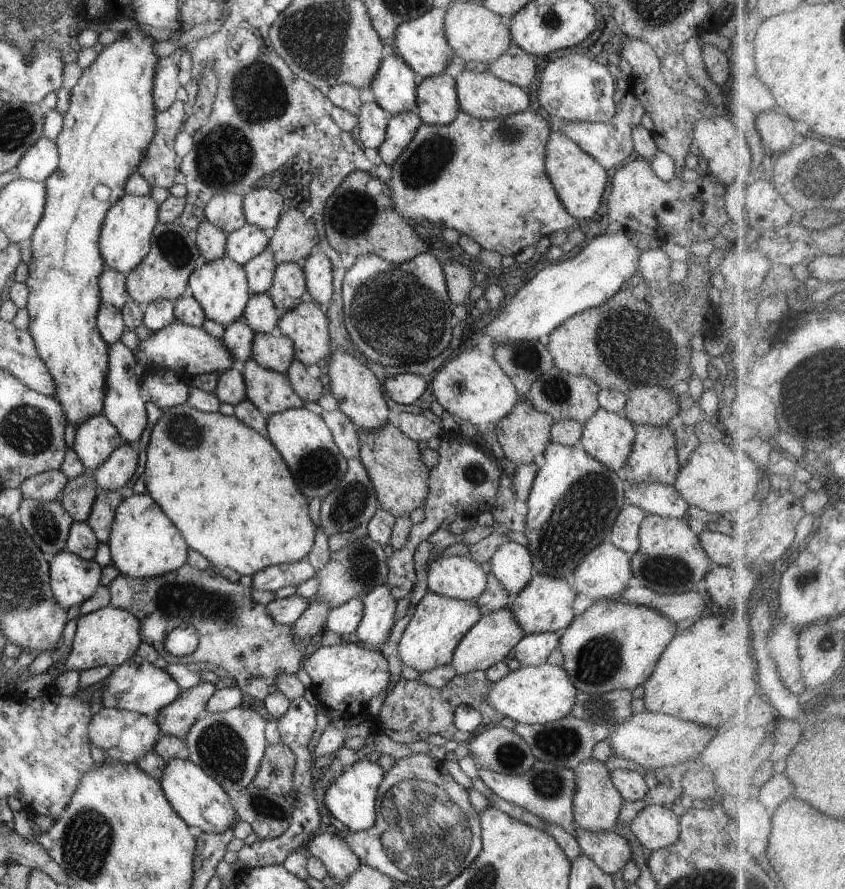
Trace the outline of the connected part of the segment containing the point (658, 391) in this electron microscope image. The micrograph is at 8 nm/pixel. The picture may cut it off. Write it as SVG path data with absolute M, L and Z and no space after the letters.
M636 386L627 394L627 402L623 414L634 426L652 427L672 426L672 420L678 416L679 398L669 389L655 386Z

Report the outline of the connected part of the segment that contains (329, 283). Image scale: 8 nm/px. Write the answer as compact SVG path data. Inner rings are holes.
M322 252L312 254L303 267L308 299L318 305L328 304L333 295L333 273L328 256Z

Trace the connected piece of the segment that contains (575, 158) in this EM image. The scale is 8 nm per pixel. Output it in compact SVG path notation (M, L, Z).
M556 129L548 136L544 163L546 175L568 214L578 221L594 218L608 182L607 171L596 160L585 154L576 142Z

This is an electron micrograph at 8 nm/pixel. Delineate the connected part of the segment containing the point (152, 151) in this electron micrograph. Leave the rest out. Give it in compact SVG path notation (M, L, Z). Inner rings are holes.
M182 97L167 110L156 112L155 136L137 169L150 187L170 189L174 185L175 176L179 172L179 158L174 151L174 144L187 117Z

